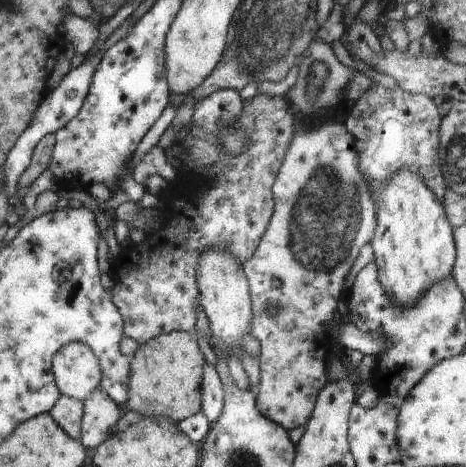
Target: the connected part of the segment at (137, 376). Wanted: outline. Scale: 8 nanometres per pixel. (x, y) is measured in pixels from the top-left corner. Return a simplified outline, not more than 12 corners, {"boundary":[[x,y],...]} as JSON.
{"boundary":[[193,334],[139,345],[130,409],[199,413],[205,365]]}

